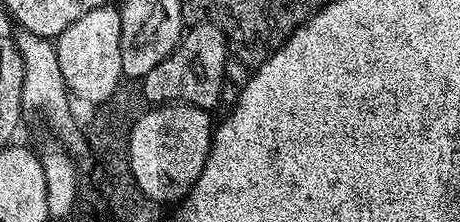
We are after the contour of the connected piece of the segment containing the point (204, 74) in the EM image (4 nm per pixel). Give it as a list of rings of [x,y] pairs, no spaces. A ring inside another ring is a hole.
[[[211,22],[189,26],[170,52],[140,83],[139,90],[149,104],[184,104],[207,111],[221,98],[221,89],[227,86],[227,47],[225,33]]]

